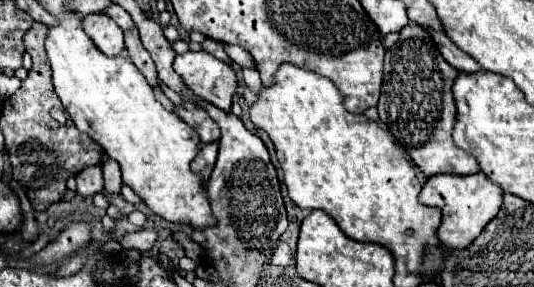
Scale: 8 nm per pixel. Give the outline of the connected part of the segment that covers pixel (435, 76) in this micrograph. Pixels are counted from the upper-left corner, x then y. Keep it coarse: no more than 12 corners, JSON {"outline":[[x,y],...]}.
{"outline":[[421,25],[385,51],[379,121],[427,177],[469,175],[459,71]]}

